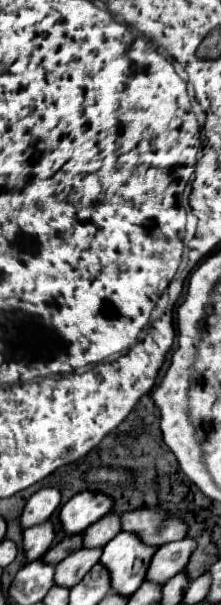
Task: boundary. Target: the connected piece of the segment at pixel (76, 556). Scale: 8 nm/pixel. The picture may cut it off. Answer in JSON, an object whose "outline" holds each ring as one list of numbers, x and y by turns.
{"outline":[[79,549,71,553,67,559,55,565,55,585,59,587,75,587,89,569,99,561,99,549]]}

